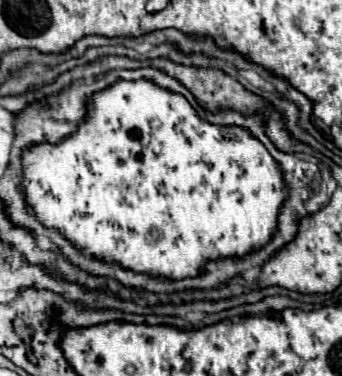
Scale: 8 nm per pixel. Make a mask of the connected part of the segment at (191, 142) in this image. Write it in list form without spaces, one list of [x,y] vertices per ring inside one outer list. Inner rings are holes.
[[[146,79],[134,81],[134,83],[118,81],[106,91],[98,93],[92,101],[86,123],[68,141],[62,141],[60,145],[36,145],[28,149],[24,153],[24,187],[26,187],[26,201],[34,209],[36,217],[46,227],[56,227],[64,237],[74,241],[74,245],[82,253],[100,257],[104,261],[118,261],[122,267],[128,267],[132,271],[162,275],[168,279],[184,279],[184,277],[196,275],[202,269],[206,259],[218,259],[226,255],[244,255],[252,249],[262,247],[274,231],[278,209],[286,195],[282,173],[276,161],[270,157],[270,153],[264,149],[264,145],[258,139],[252,139],[246,131],[238,131],[236,127],[230,129],[230,139],[228,139],[222,127],[204,123],[182,95],[168,93]]]

